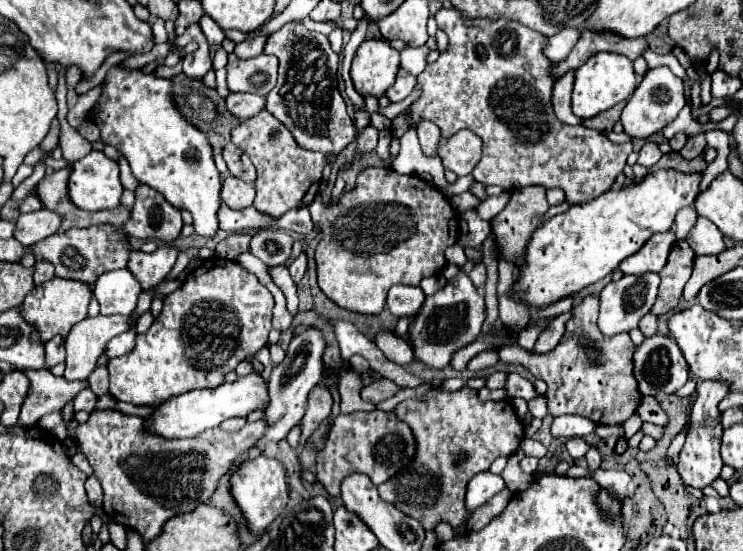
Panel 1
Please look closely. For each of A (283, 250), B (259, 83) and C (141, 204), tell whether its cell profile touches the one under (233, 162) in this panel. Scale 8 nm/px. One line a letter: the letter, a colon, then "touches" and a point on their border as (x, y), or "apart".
A: apart
B: apart
C: apart

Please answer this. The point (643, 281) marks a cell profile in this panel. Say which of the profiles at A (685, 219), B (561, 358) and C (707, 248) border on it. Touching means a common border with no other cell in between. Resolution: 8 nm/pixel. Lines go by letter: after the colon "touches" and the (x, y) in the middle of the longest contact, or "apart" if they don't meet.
A: apart
B: touches (599, 327)
C: apart

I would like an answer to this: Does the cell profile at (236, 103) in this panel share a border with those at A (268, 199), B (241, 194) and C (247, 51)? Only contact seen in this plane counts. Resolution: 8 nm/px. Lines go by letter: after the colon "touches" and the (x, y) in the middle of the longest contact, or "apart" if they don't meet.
A: touches (253, 115)
B: apart
C: apart

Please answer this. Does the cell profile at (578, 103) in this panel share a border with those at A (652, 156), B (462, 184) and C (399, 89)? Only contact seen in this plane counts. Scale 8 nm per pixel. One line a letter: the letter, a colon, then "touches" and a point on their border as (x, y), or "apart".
A: apart
B: apart
C: apart

